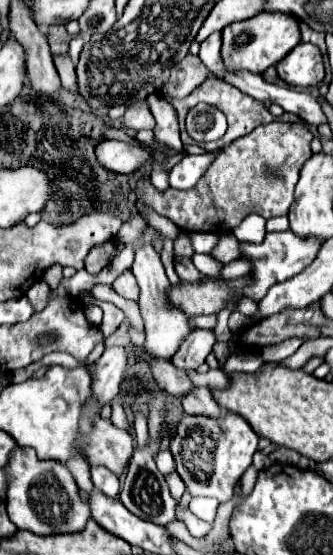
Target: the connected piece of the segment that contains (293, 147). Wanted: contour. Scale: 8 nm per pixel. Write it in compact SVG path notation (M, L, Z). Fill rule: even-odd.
M272 121L256 127L246 137L232 141L226 149L216 153L216 159L196 187L186 191L168 189L158 193L148 181L140 181L138 197L142 197L156 213L168 217L188 233L228 233L250 213L258 213L264 219L288 215L288 207L294 201L300 167L304 165L304 159L312 157L310 141L312 133L304 125Z

